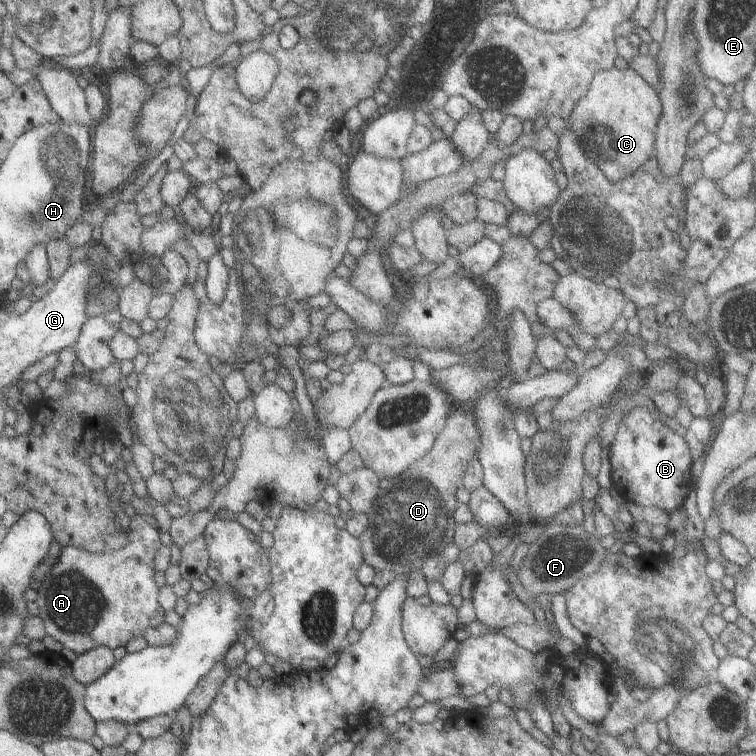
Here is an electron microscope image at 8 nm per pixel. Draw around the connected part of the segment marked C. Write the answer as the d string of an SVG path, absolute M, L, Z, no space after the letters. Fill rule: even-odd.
M613 66L592 76L585 96L577 100L565 122L575 134L585 158L595 164L609 182L617 182L632 175L652 156L660 112L661 103L654 88L629 67L619 70Z

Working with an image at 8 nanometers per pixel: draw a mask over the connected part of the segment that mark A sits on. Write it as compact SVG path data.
M134 515L128 522L127 544L108 553L91 553L71 546L60 546L59 556L49 572L40 580L36 591L38 617L44 624L49 638L59 642L62 648L80 655L96 646L106 646L113 650L117 646L125 647L129 640L141 637L145 628L163 623L164 610L157 602L158 588L153 581L153 556L159 543L158 528L147 523L141 515Z

